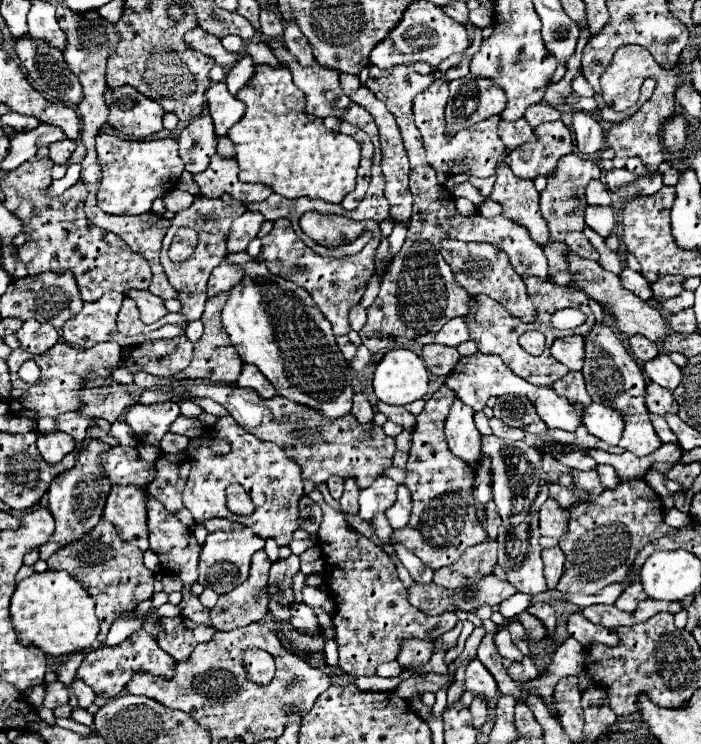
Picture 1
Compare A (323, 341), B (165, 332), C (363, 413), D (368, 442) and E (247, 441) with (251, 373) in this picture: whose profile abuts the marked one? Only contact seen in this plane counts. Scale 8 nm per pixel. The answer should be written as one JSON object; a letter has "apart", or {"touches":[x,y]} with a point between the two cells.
{"A":{"touches":[263,375]},"B":"apart","C":"apart","D":{"touches":[256,392]},"E":"apart"}

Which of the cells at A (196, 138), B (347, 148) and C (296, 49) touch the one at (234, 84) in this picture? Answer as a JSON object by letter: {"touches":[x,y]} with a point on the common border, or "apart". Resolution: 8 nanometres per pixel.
{"A":"apart","B":{"touches":[248,80]},"C":"apart"}

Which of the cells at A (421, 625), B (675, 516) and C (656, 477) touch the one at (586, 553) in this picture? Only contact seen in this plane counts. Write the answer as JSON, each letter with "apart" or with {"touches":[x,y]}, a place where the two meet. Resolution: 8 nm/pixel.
{"A":"apart","B":{"touches":[666,522]},"C":{"touches":[651,488]}}

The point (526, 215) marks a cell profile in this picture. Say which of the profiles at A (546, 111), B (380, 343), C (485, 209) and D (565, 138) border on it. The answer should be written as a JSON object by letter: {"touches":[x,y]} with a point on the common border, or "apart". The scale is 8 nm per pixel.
{"A":"apart","B":{"touches":[524,227]},"C":{"touches":[498,203]},"D":{"touches":[516,175]}}

